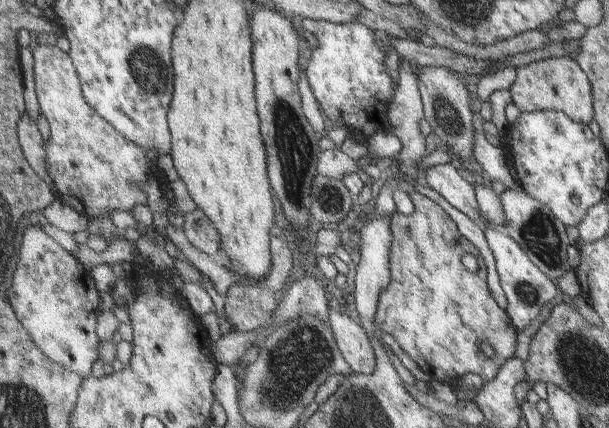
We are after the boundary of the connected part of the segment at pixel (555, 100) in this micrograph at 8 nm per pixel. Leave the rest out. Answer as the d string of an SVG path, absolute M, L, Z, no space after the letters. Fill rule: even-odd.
M571 56L532 61L529 65L516 68L515 81L508 91L512 103L521 113L560 111L579 123L588 123L593 118L593 93L588 74Z

